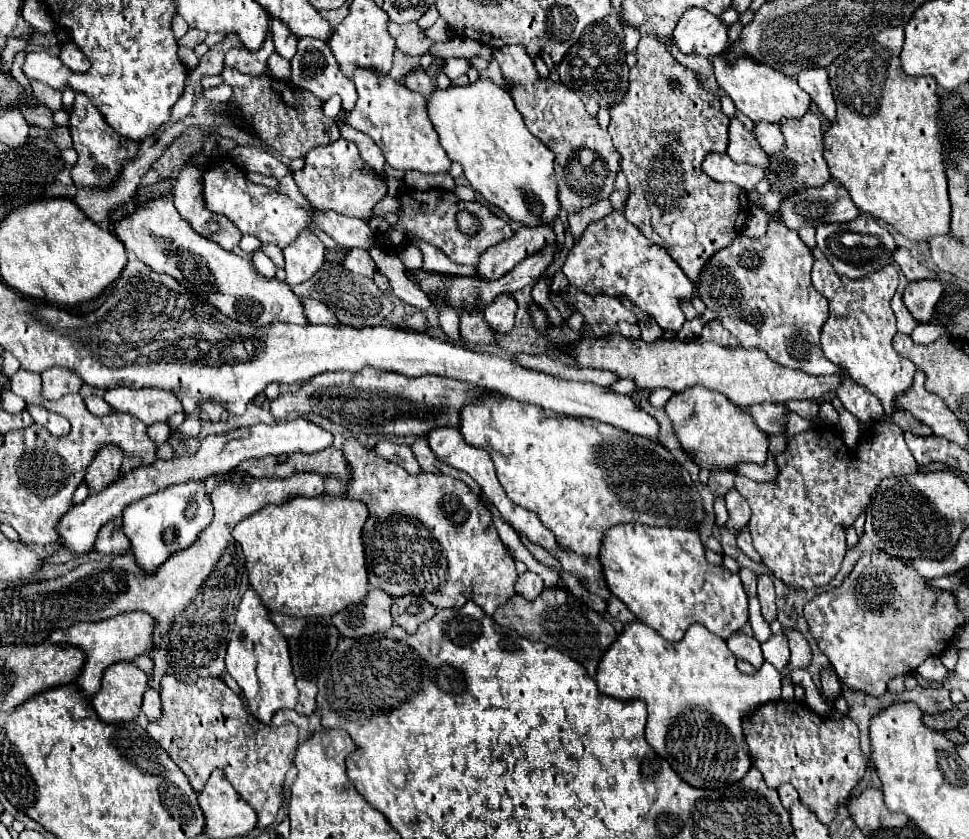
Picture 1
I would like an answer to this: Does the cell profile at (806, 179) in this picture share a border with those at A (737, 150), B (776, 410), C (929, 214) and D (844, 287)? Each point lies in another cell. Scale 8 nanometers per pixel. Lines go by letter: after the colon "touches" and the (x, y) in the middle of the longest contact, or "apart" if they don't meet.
A: touches (769, 162)
B: apart
C: touches (823, 156)
D: apart

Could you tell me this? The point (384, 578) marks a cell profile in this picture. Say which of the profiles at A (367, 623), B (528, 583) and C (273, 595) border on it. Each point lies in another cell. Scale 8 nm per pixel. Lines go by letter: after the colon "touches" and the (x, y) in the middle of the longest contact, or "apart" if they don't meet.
A: touches (382, 590)
B: touches (514, 583)
C: touches (362, 536)

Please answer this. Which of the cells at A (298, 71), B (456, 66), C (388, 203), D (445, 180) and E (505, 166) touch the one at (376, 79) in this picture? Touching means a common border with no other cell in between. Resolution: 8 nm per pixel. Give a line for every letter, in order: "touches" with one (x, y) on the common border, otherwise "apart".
A: touches (356, 96)
B: apart
C: apart
D: touches (426, 173)
E: touches (436, 132)

